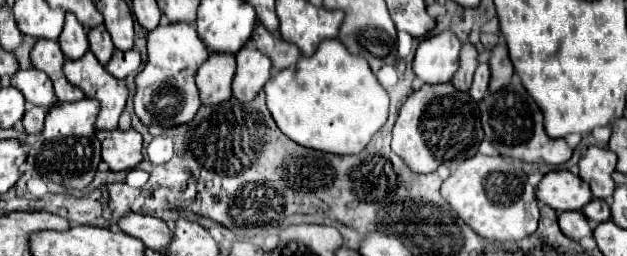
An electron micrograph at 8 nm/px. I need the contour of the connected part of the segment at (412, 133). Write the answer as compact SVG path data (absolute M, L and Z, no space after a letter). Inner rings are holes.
M423 84L419 90L409 94L393 126L395 154L419 174L433 172L441 164L459 166L463 160L477 154L481 140L483 128L479 106L467 92L455 90L453 84Z

